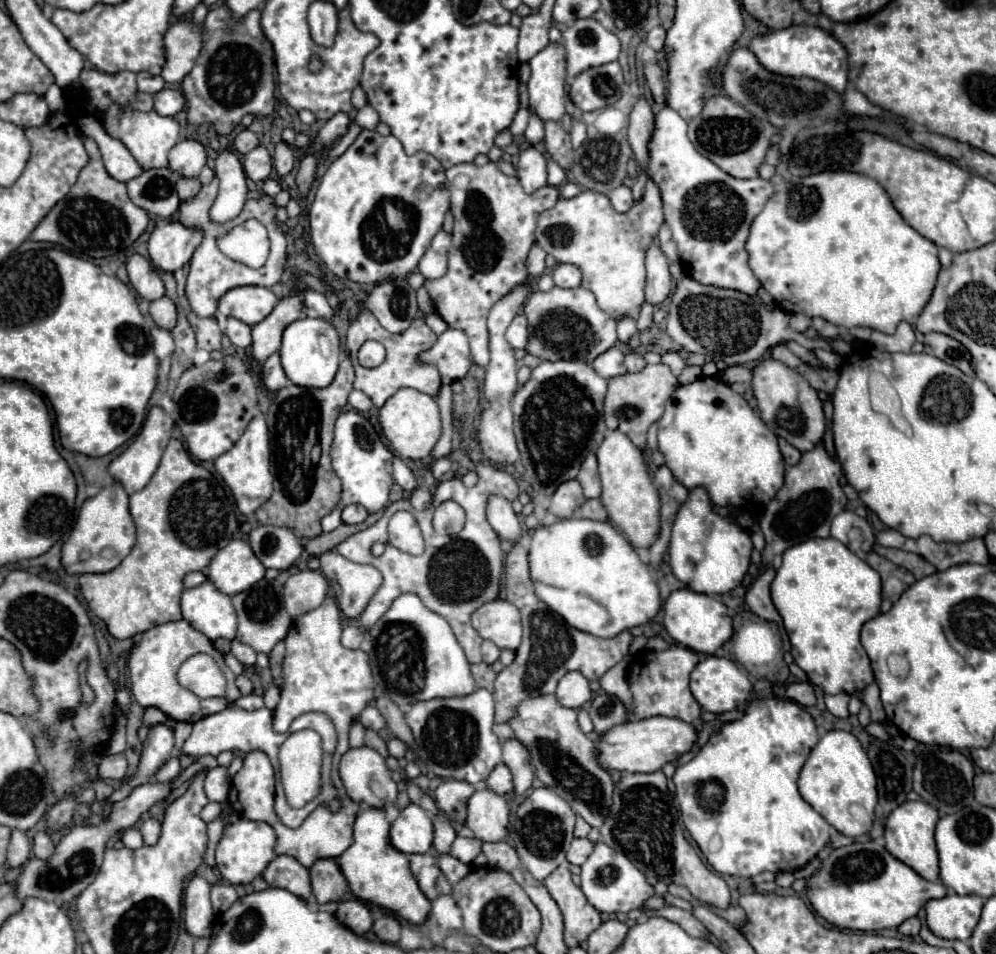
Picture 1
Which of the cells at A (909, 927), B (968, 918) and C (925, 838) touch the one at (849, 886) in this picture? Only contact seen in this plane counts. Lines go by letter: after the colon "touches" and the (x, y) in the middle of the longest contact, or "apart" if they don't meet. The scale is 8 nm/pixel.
A: touches (904, 921)
B: touches (936, 898)
C: touches (906, 863)

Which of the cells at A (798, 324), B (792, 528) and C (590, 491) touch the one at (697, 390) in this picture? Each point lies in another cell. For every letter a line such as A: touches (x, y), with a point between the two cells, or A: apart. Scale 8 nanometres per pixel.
A: apart
B: touches (778, 489)
C: apart

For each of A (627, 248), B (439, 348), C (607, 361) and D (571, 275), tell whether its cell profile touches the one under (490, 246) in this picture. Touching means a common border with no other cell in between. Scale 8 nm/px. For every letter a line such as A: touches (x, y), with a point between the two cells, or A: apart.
A: touches (539, 216)
B: touches (468, 342)
C: apart
D: apart

